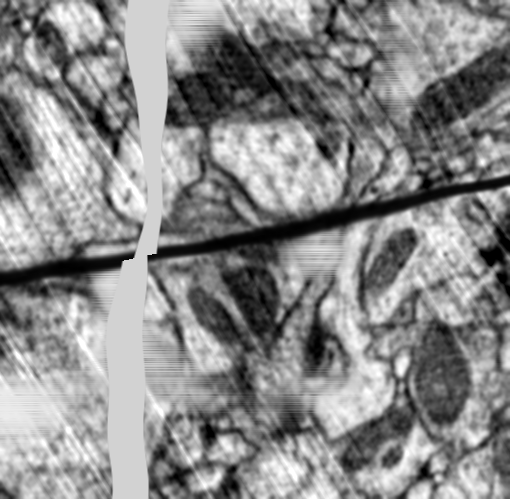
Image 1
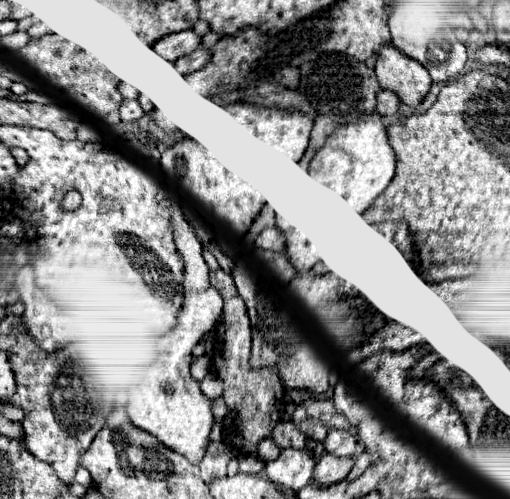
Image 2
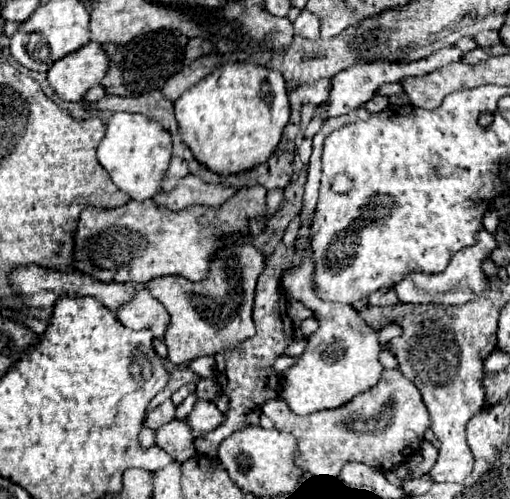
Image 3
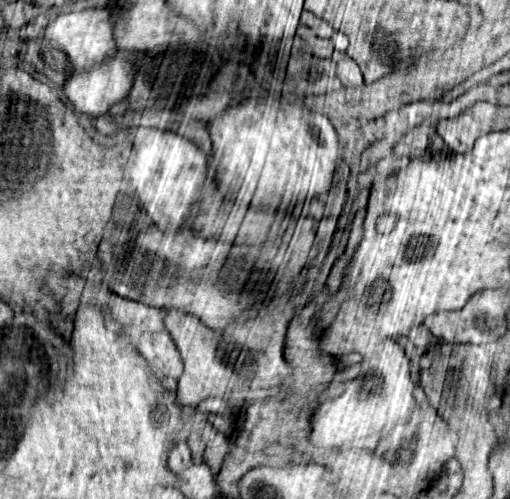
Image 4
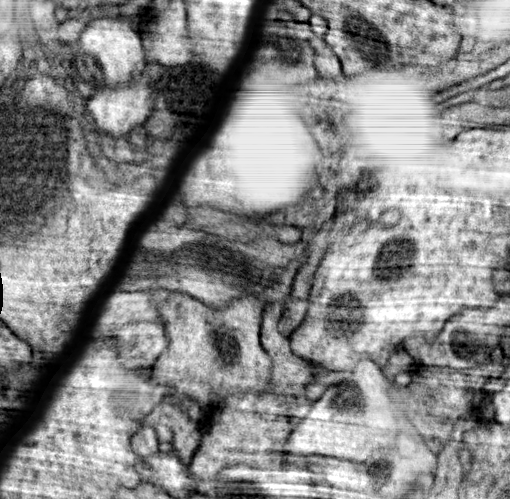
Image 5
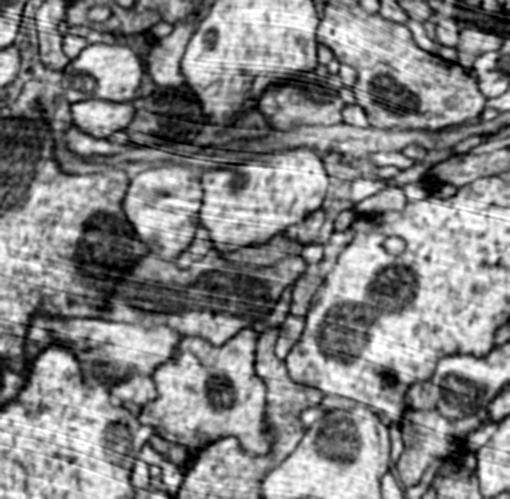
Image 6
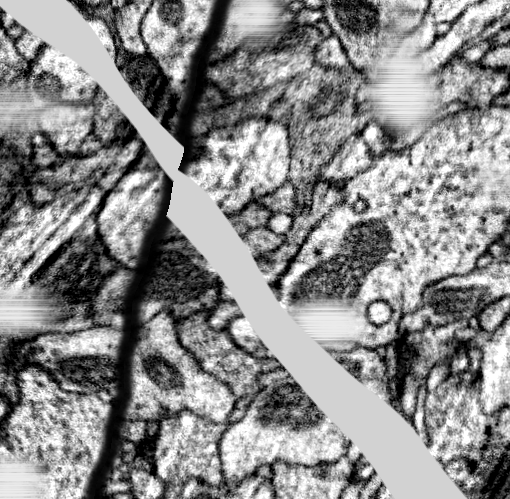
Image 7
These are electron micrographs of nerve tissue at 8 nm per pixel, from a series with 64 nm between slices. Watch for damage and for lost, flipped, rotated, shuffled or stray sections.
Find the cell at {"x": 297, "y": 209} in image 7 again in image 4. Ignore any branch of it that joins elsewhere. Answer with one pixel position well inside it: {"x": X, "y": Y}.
{"x": 332, "y": 202}

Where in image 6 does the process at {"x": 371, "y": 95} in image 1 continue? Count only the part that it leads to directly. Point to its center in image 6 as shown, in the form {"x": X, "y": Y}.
{"x": 355, "y": 116}

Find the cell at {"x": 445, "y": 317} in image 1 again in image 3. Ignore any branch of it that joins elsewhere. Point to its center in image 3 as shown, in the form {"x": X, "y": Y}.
{"x": 465, "y": 278}

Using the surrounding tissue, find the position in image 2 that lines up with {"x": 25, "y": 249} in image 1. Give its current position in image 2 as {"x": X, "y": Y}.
{"x": 470, "y": 217}

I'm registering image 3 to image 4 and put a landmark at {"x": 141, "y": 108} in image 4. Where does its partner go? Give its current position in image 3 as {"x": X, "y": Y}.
{"x": 113, "y": 95}

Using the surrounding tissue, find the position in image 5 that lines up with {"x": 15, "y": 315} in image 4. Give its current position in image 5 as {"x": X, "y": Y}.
{"x": 32, "y": 351}

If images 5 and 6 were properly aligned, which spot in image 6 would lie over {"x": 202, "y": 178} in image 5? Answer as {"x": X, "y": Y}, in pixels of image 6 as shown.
{"x": 230, "y": 206}

